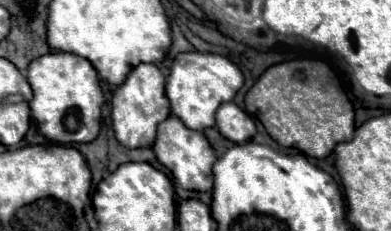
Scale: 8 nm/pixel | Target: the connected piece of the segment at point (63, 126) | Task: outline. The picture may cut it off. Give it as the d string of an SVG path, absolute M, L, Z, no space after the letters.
M49 53L43 55L29 65L27 81L33 89L33 99L29 101L31 117L37 121L41 135L45 135L49 141L55 143L91 143L99 135L99 119L101 119L101 105L103 105L103 91L99 85L97 71L93 65L73 53Z

